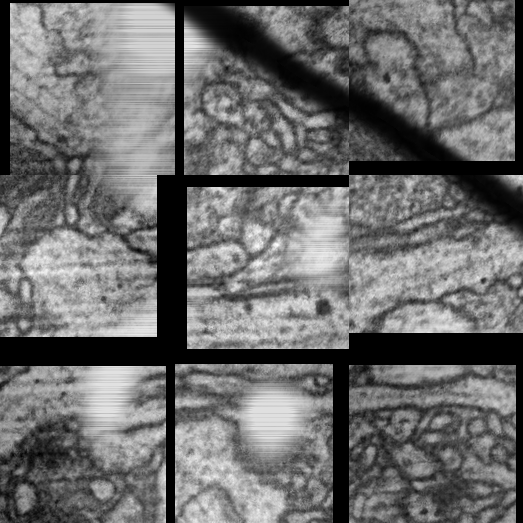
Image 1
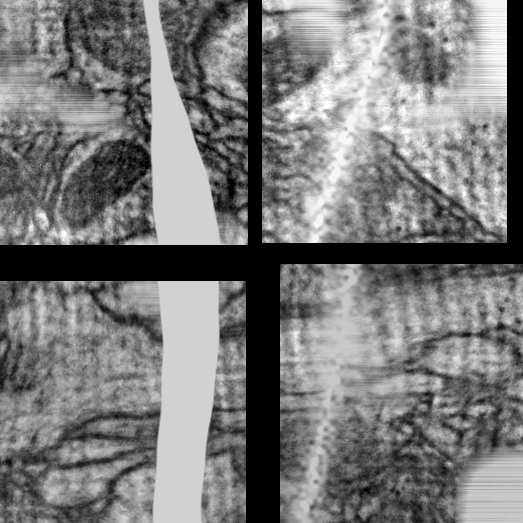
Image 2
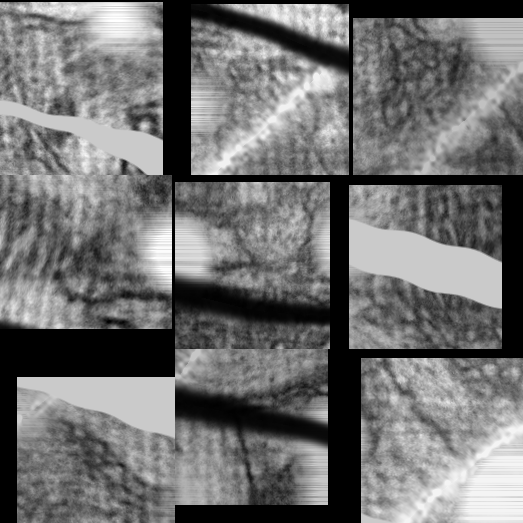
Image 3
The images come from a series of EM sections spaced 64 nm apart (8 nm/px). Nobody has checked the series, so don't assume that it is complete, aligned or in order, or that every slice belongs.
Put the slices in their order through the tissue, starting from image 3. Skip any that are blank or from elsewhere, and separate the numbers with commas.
3, 1, 2

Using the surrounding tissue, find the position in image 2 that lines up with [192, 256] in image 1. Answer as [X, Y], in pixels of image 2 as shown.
[124, 291]

